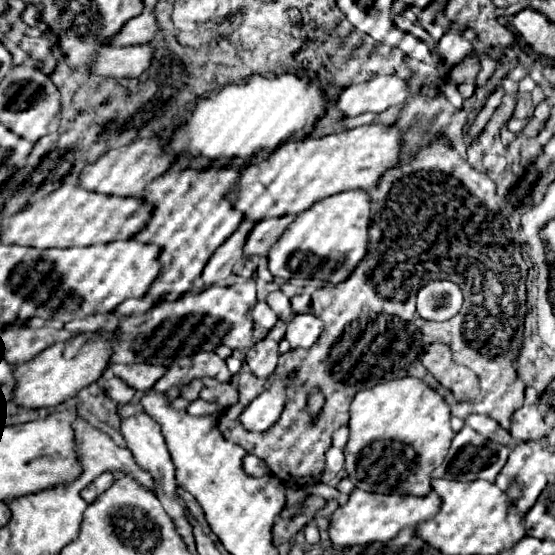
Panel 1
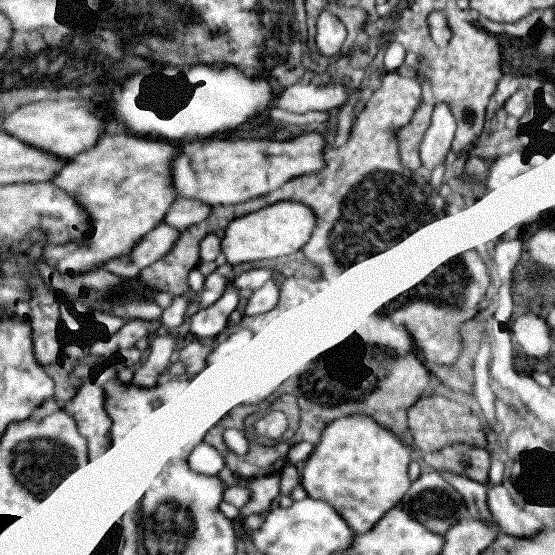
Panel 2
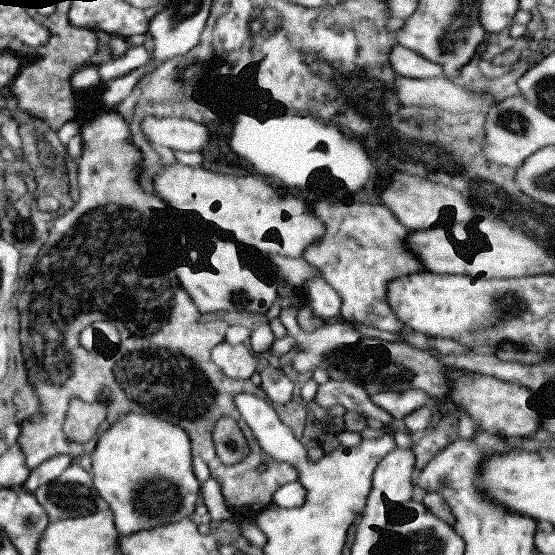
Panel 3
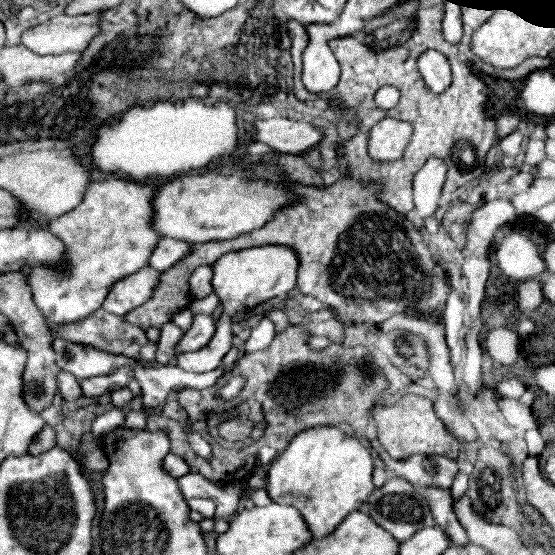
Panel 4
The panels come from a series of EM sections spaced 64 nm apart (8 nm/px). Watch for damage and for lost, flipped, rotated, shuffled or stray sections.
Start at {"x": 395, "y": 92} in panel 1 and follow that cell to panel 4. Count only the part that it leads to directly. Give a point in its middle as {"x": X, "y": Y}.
{"x": 289, "y": 137}

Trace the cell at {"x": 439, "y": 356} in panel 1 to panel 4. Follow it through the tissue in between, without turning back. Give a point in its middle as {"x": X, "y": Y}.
{"x": 409, "y": 427}

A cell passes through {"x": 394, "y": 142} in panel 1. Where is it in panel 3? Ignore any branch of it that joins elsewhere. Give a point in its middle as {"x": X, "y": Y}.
{"x": 246, "y": 209}

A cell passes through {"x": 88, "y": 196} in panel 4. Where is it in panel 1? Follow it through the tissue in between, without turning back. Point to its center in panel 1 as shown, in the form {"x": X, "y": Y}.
{"x": 191, "y": 218}

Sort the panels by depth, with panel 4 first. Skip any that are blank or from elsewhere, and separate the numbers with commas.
4, 2, 3, 1

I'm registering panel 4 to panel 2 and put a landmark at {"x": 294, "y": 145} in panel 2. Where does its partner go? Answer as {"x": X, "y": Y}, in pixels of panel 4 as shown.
{"x": 284, "y": 180}

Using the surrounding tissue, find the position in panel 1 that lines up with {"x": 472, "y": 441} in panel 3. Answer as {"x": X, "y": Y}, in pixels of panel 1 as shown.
{"x": 69, "y": 413}

